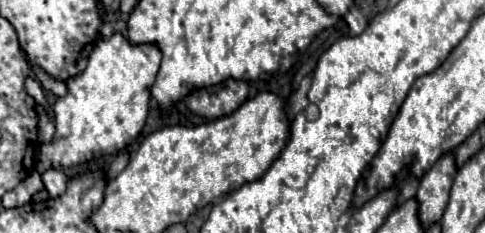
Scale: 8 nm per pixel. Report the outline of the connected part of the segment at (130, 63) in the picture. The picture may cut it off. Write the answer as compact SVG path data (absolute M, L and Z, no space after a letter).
M114 33L108 41L98 41L90 53L86 71L66 81L68 95L52 107L56 135L52 143L40 145L38 171L78 167L92 161L98 153L126 149L144 127L150 107L150 87L160 59L162 53L156 45L132 45L120 33Z

